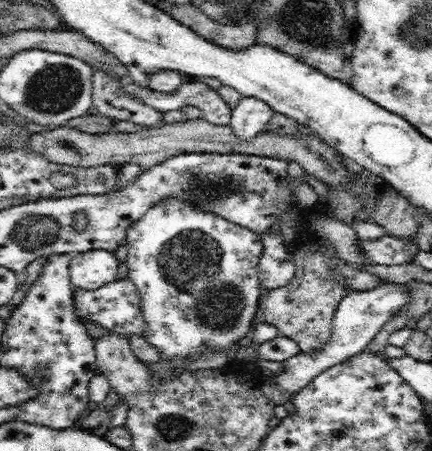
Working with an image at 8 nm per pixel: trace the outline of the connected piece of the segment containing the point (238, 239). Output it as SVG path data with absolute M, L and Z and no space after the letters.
M167 198L161 200L159 204L151 206L145 214L127 228L126 247L128 248L127 268L128 278L134 282L143 311L143 320L145 321L145 333L143 337L151 346L155 347L161 353L161 359L173 358L199 358L204 354L206 349L211 351L219 351L220 349L229 349L233 344L239 343L242 339L250 336L250 332L254 328L251 320L260 310L261 286L259 277L257 277L257 264L263 252L263 239L261 235L253 232L249 228L242 227L239 224L225 220L222 216L217 216L212 212L203 212L194 204L182 200L182 198Z

